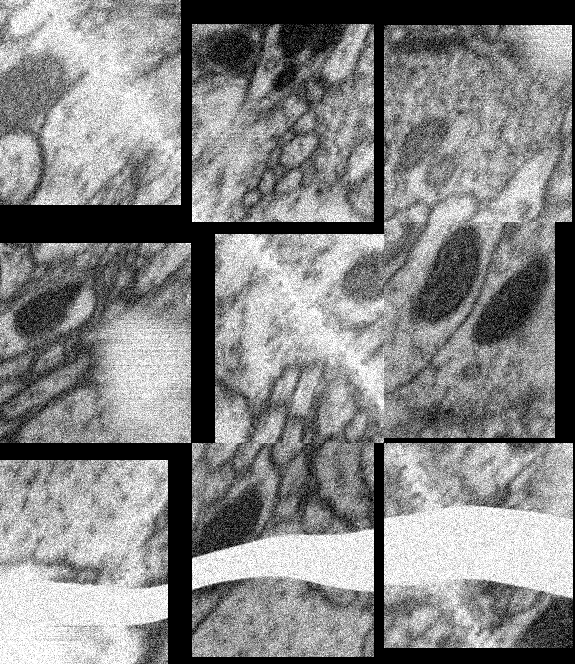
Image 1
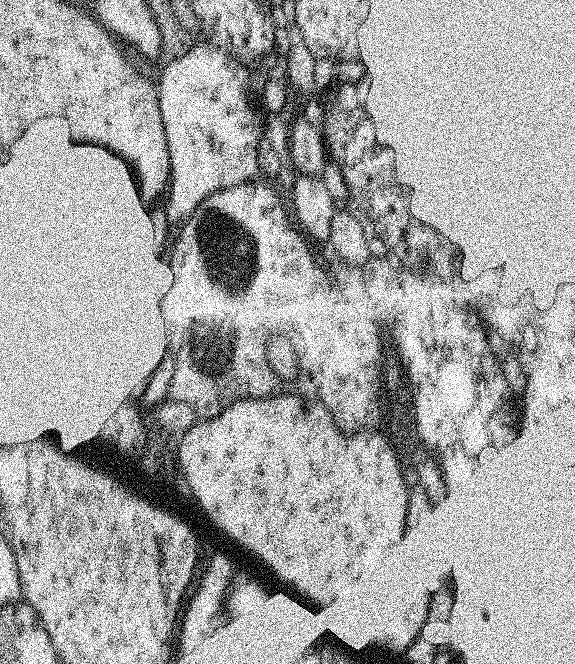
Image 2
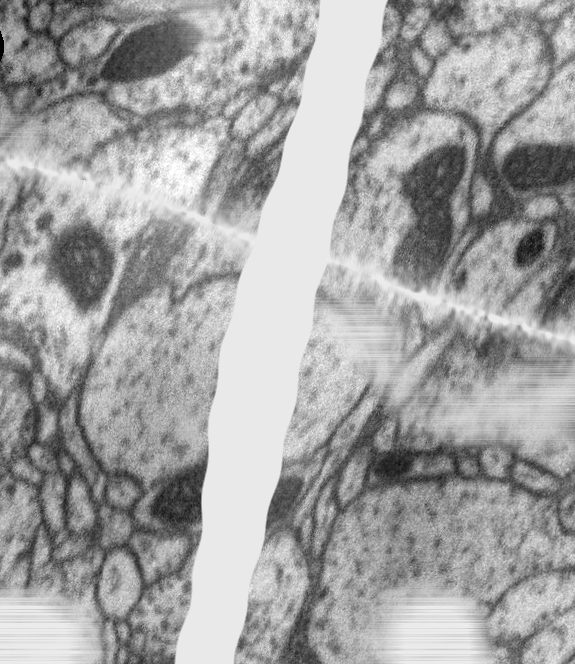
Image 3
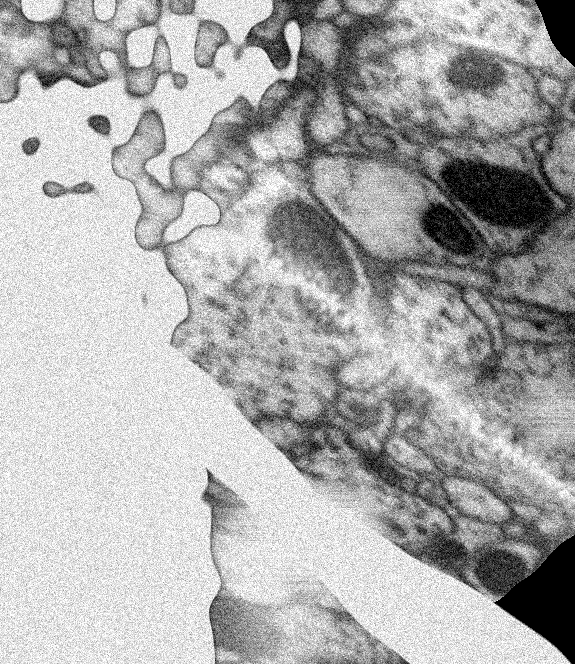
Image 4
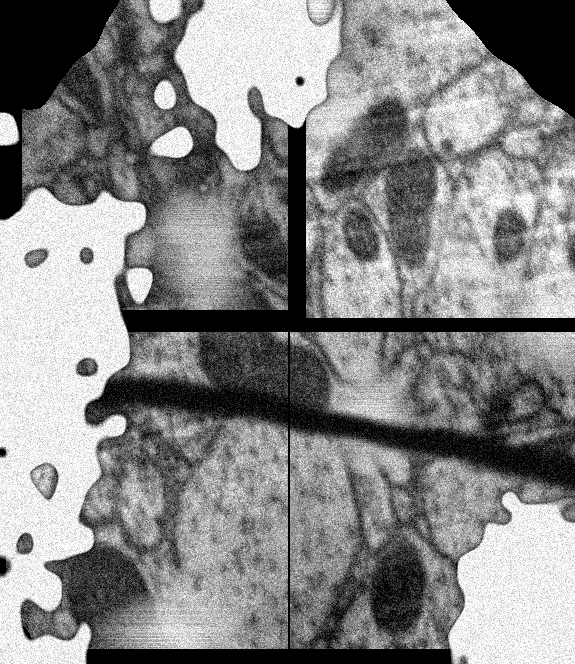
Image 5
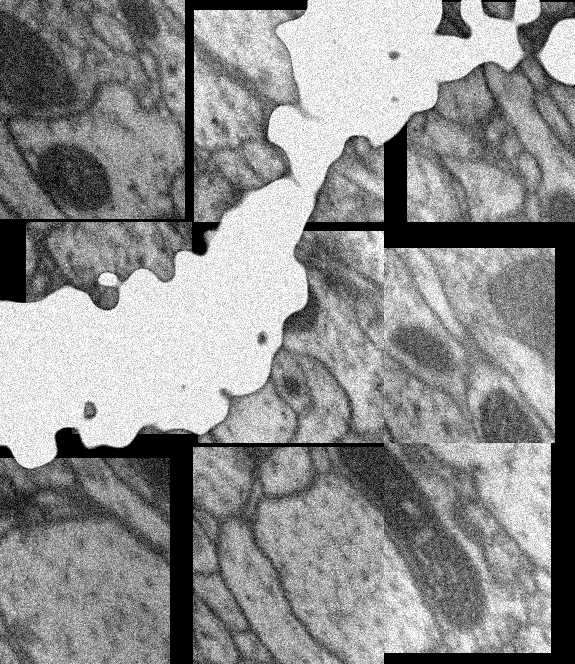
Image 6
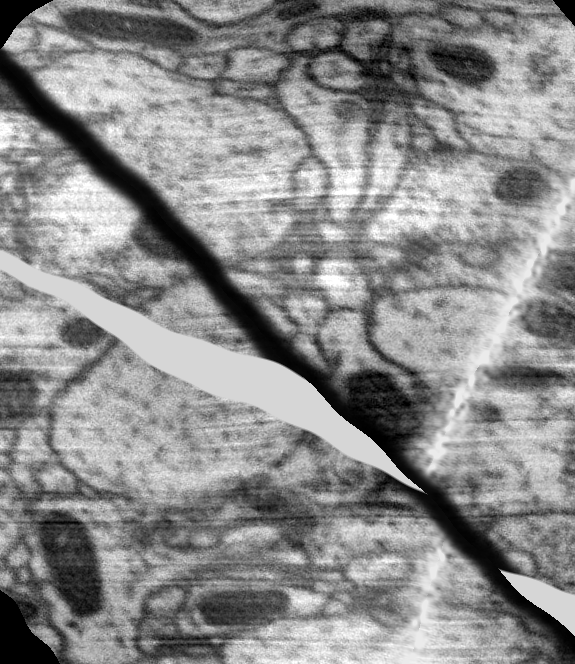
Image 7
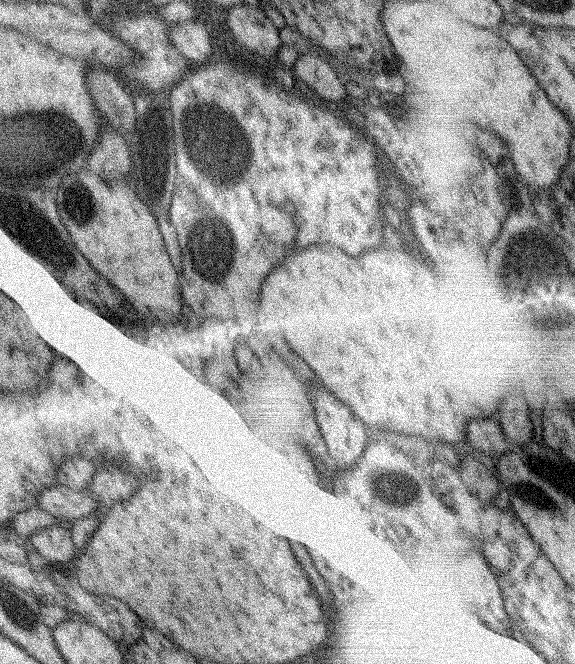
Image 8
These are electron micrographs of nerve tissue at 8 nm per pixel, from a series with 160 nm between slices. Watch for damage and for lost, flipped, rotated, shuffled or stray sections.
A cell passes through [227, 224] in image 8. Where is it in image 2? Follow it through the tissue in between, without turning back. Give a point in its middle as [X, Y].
[238, 271]

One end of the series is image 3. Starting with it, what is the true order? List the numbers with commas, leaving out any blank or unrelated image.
3, 2, 8, 5, 4, 7, 1, 6

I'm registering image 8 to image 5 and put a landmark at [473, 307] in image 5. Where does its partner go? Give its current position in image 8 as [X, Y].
[28, 369]

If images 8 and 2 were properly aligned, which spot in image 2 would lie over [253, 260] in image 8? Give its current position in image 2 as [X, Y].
[249, 388]

